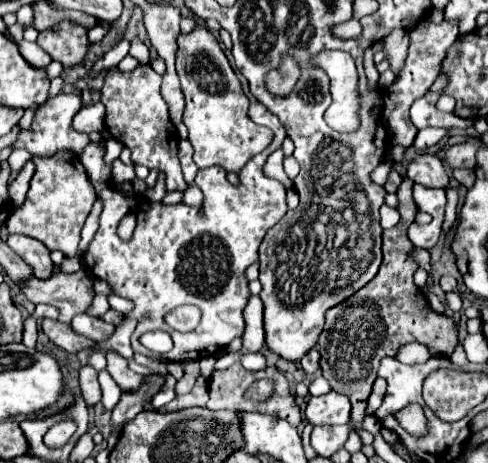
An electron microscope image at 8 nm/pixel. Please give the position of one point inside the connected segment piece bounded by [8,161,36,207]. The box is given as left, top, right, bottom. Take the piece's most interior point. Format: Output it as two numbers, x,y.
19,188

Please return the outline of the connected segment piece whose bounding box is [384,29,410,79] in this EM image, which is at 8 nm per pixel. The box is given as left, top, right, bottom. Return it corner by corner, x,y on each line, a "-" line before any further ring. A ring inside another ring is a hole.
402,29
392,31
384,39
384,53
390,57
390,65
392,65
392,71
394,71
396,79
398,79
400,67
404,67
404,59
408,55
408,43
410,43
410,39
406,37
406,33

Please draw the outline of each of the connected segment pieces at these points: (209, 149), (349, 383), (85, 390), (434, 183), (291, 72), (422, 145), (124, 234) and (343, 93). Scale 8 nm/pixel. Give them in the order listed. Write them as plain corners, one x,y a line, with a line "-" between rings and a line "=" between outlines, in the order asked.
196,25
190,33
178,35
176,71
186,97
184,125
188,127
188,141
194,147
194,163
198,169
220,165
226,171
240,173
240,169
260,151
264,151
274,133
268,127
256,125
248,117
248,97
240,79
230,67
218,39
204,25
=
406,177
398,189
398,213
402,219
396,227
384,231
382,235
384,261
378,275
356,291
356,295
350,295
344,303
338,303
326,311
326,325
318,337
322,375
328,379
334,391
350,397
352,421
356,425
360,425
364,419
366,399
372,391
376,371
384,355
396,355
406,343
422,343
432,355
450,357
458,343
454,321
446,315
434,313
424,293
412,281
412,275
418,269
418,265
408,257
408,251
414,245
406,235
416,215
416,203
412,203
412,185
414,183
=
84,366
79,371
79,385
88,405
96,405
102,399
98,381
98,371
91,366
=
418,155
408,165
408,177
424,187
432,187
432,189
448,187
448,173
444,169
444,163
436,155
=
285,57
284,63
278,69
270,71
265,77
266,86
270,86
272,94
286,97
300,79
301,71
296,61
291,57
=
434,127
420,129
418,135
416,135
416,139
414,139
414,143
412,143
412,147
414,147
416,151
424,151
424,149
436,145
436,143
444,137
444,133
446,132
446,129
434,129
=
126,215
118,225
120,237
122,239
130,239
132,237
132,231
134,231
134,225
136,225
136,215
=
324,51
313,64
324,69
334,83
332,104
325,112
327,124
340,133
354,133
360,127
360,91
356,63
348,53

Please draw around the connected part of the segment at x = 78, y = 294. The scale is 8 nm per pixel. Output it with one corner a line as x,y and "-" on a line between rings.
86,269
76,273
58,273
50,279
32,277
22,293
32,303
48,303
60,309
60,321
70,323
74,315
84,313
94,299
94,275

